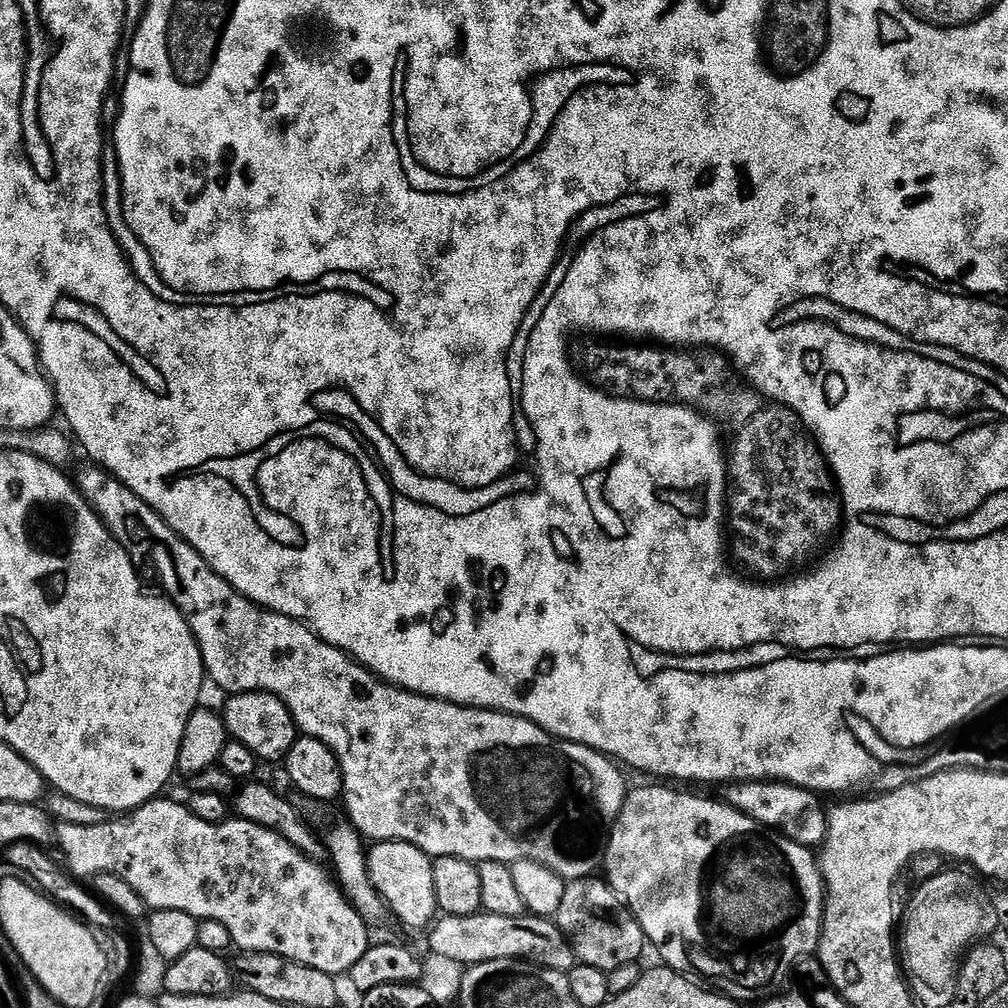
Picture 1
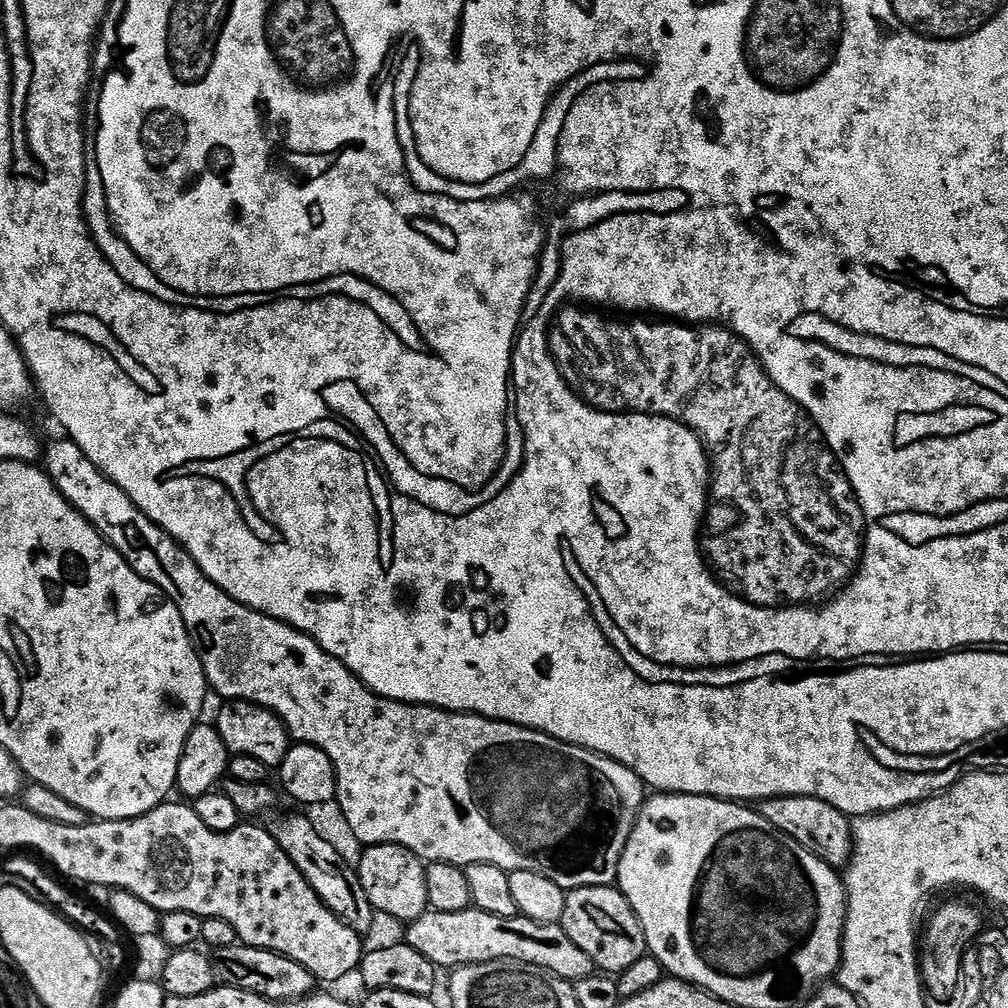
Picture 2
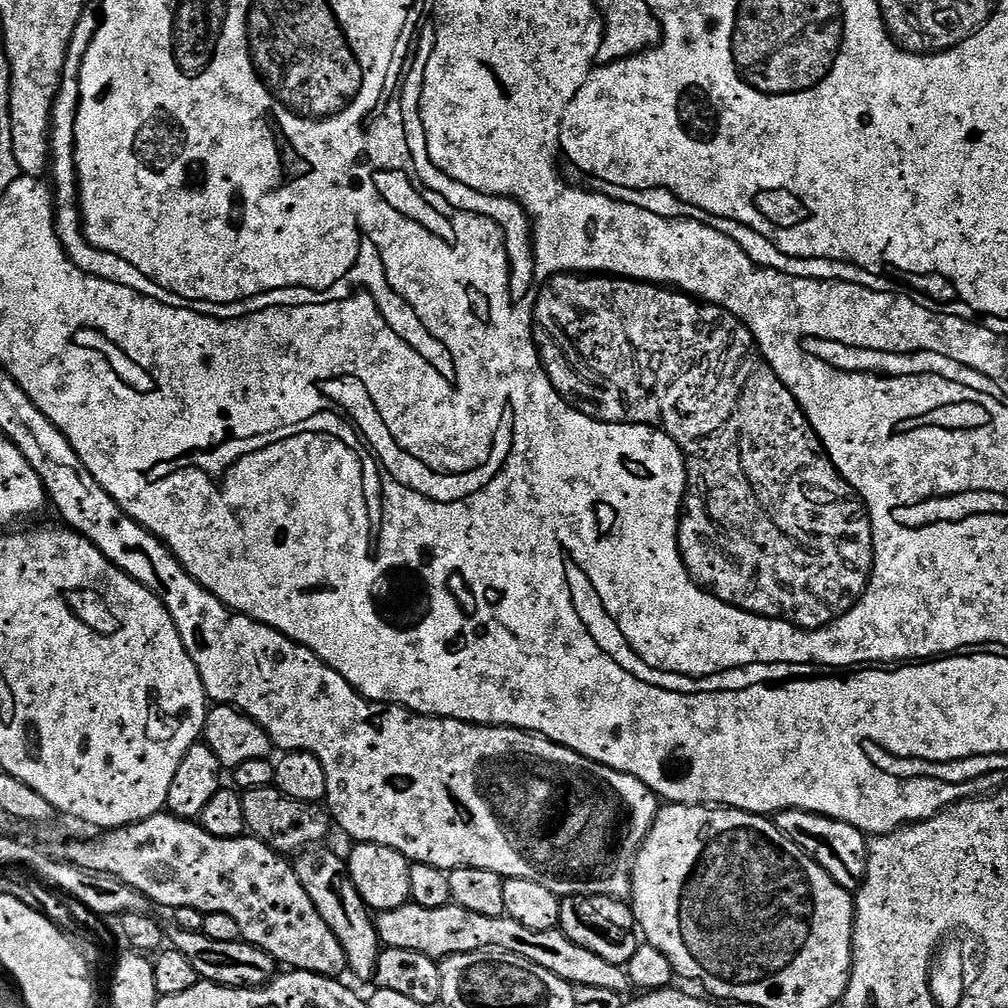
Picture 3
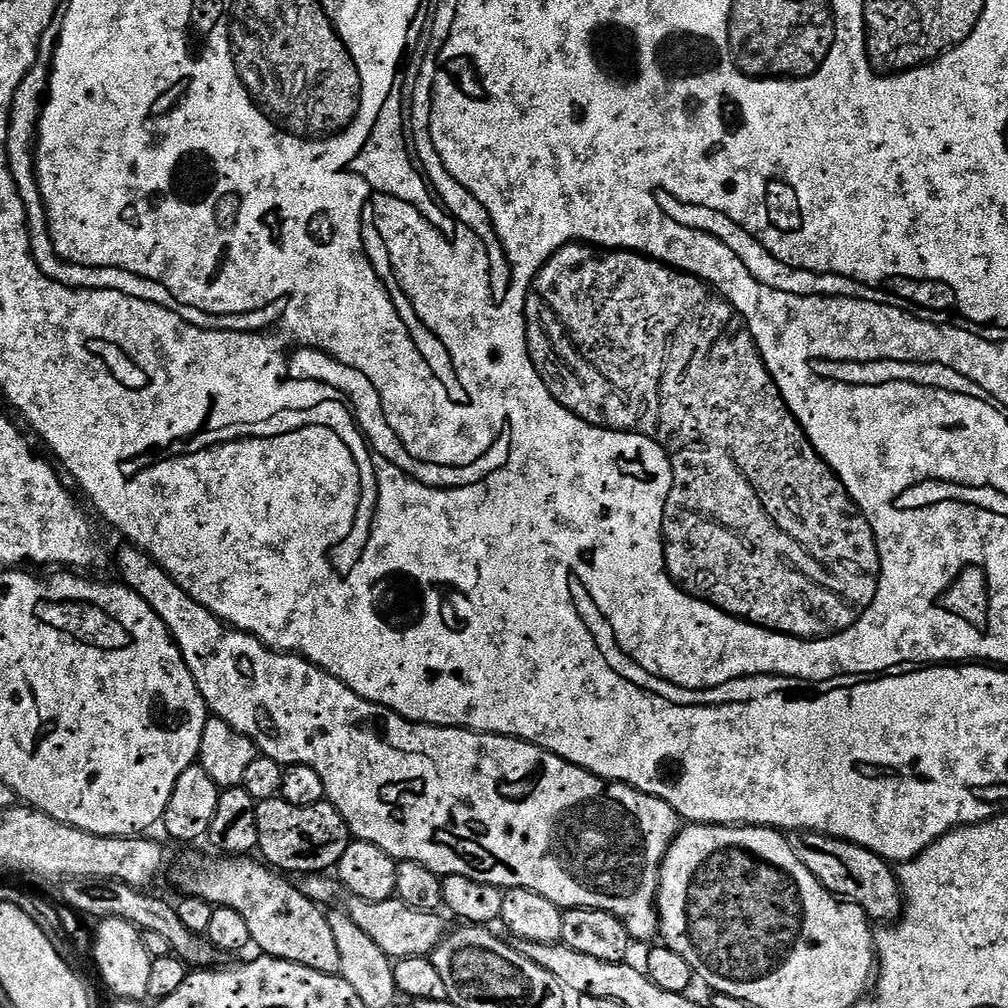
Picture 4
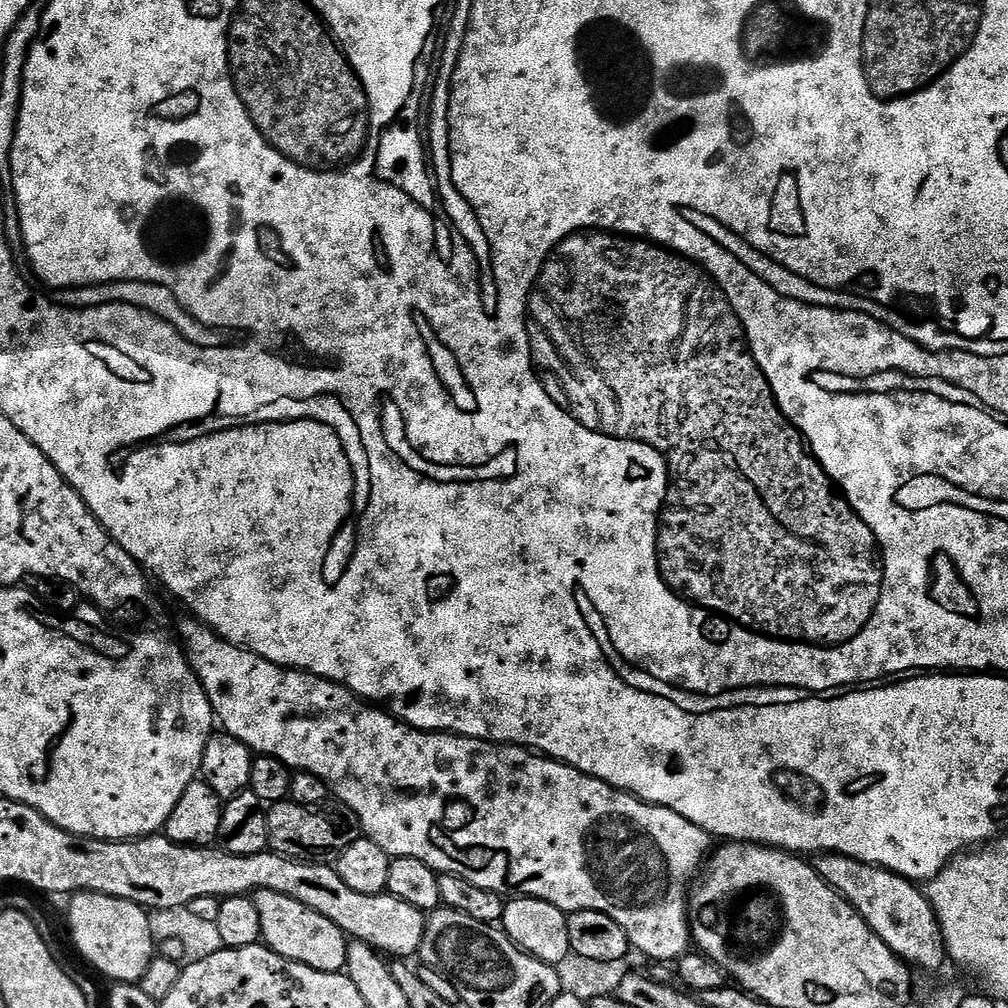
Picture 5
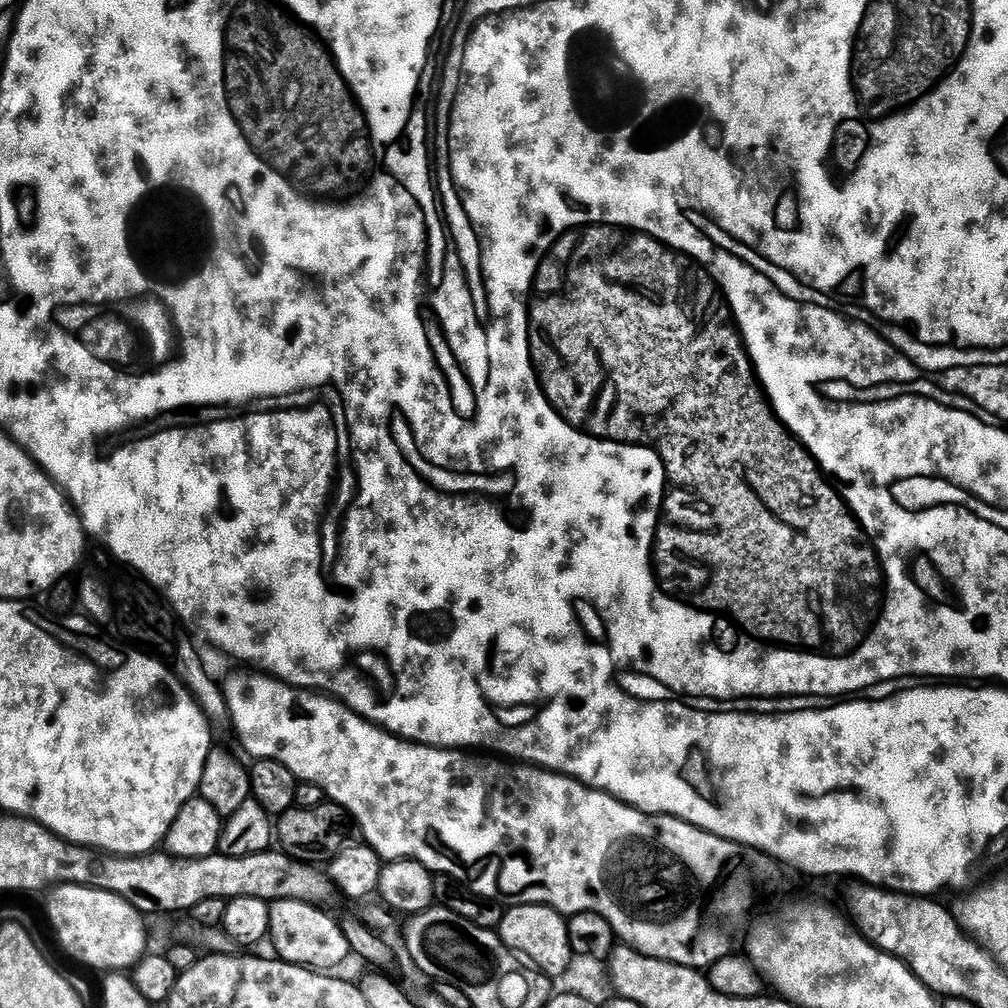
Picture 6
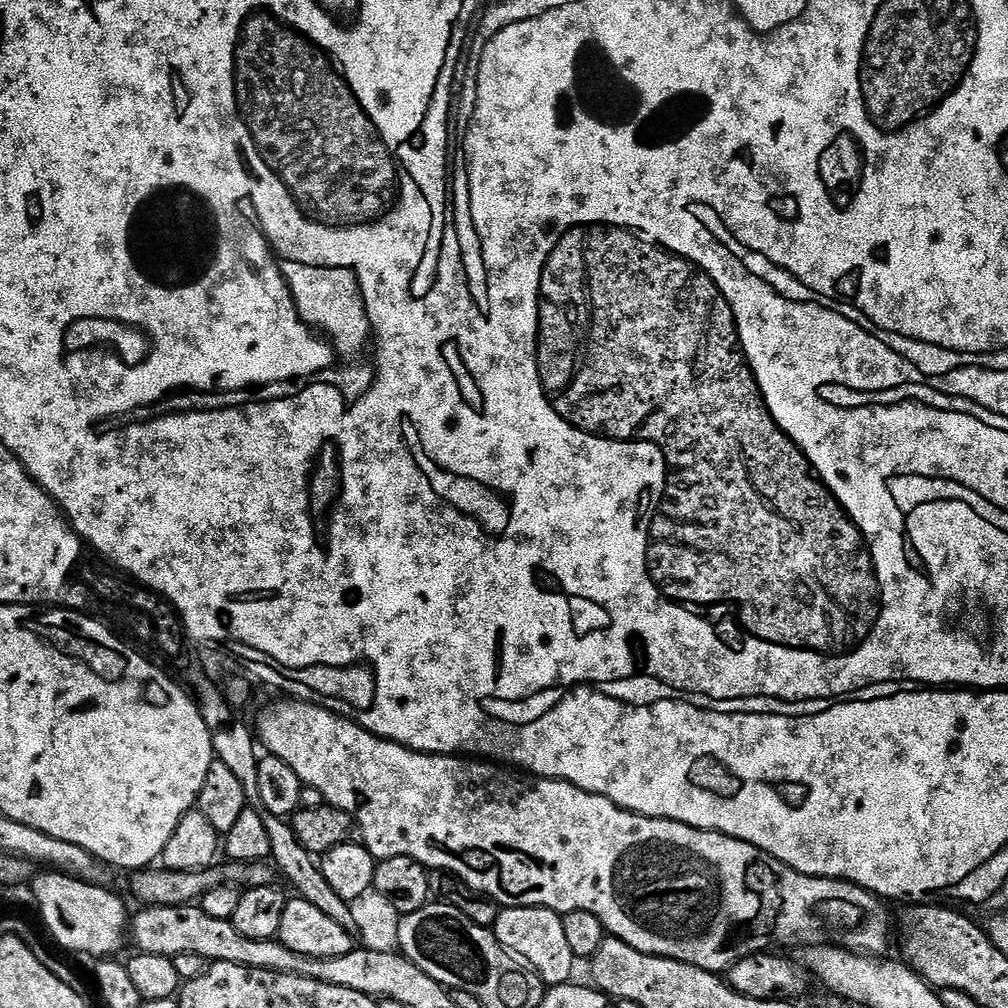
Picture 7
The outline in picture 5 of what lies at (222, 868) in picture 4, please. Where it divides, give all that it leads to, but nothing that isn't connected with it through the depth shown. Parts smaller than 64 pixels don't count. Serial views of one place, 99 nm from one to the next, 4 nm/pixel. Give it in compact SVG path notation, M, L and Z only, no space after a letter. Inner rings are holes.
M261 888L254 899L258 918L262 920L260 934L263 943L273 952L314 970L344 972L347 969L350 940L342 929L330 922L330 918L322 918L322 914L310 910L310 906L302 906L302 902L294 902L294 898L286 898L286 894L278 894L274 890Z

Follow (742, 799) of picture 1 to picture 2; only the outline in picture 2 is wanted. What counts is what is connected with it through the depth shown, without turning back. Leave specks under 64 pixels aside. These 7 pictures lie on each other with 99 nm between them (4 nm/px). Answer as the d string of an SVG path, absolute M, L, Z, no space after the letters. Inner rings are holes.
M774 796L762 808L779 832L794 838L830 868L843 869L852 859L852 827L845 813L813 796Z

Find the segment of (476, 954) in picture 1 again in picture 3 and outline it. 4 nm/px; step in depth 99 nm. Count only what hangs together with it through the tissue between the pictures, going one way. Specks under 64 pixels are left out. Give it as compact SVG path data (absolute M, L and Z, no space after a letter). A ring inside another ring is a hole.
M411 902L403 904L389 912L379 913L375 917L376 933L384 948L401 948L426 954L431 960L440 962L461 952L483 952L499 950L518 954L546 970L558 974L570 985L602 986L605 990L614 990L624 994L630 988L628 973L621 965L606 962L590 950L570 942L566 934L555 928L550 930L530 930L522 922L514 922L508 915L498 918L486 918L482 914L470 914L470 910L459 908L450 903L445 908L430 910Z

